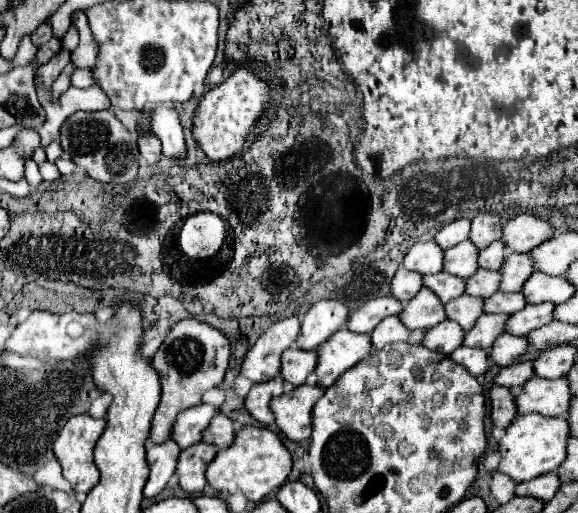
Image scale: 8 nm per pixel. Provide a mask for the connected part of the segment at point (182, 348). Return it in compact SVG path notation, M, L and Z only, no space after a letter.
M194 318L180 320L172 326L166 340L152 358L152 366L158 372L162 384L162 400L154 412L148 436L152 442L156 444L166 442L166 432L170 432L174 416L178 416L178 412L186 408L198 406L202 402L202 394L224 380L228 360L230 360L230 342L222 332L214 330L208 324L196 322Z

